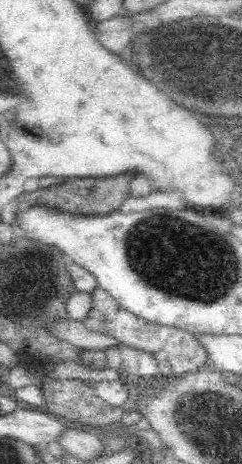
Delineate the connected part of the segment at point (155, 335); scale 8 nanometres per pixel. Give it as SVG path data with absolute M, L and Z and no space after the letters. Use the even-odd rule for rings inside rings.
M67 260L66 266L68 266L68 272L70 272L70 276L72 276L74 284L76 284L76 290L78 292L93 293L95 296L92 314L86 324L90 329L101 331L102 333L105 332L106 335L109 334L116 338L118 342L122 342L128 346L151 352L160 367L161 376L170 377L194 373L210 365L211 356L209 350L203 345L203 342L198 336L182 329L151 323L143 318L134 316L134 314L130 314L130 312L118 306L118 303L99 287L97 278L92 272L79 266L73 260ZM100 316L105 316L105 329L102 330L100 330L102 323L98 321L100 320Z

